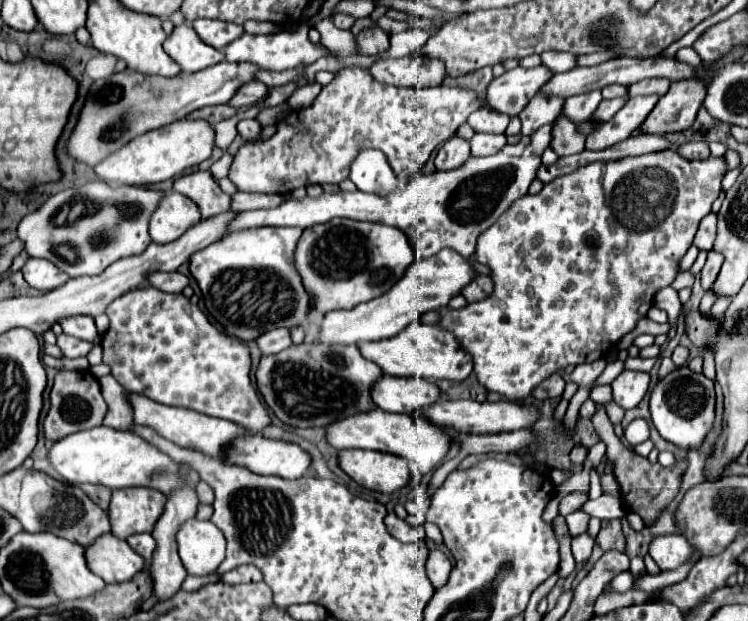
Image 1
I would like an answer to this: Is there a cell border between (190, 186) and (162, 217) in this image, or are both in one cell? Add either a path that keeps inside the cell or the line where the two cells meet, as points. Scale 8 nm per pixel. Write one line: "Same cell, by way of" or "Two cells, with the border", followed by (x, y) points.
Two cells, with the border (170, 189), (176, 190), (193, 200), (199, 207), (202, 219)

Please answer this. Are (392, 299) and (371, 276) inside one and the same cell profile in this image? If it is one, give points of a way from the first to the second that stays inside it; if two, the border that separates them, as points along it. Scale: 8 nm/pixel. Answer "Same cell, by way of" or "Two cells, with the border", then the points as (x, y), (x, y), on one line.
Two cells, with the border (359, 304), (370, 302), (373, 298), (378, 298), (385, 294), (387, 290), (390, 290), (395, 285), (395, 282), (398, 282), (405, 275), (405, 272)

